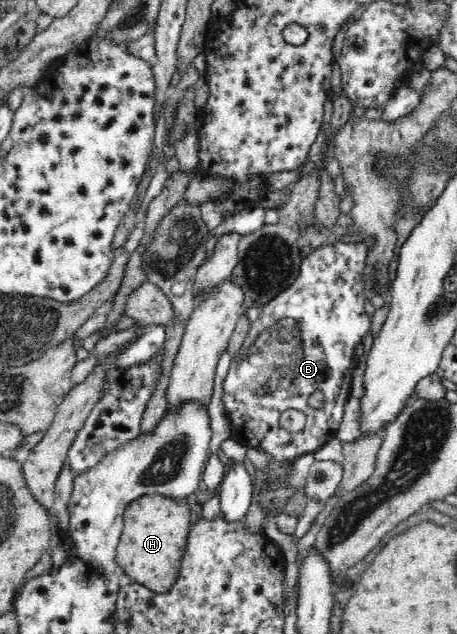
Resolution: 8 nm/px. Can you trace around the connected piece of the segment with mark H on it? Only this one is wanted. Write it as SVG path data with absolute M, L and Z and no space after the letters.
M153 494L131 502L122 515L124 527L116 550L116 561L123 569L125 578L155 594L162 595L171 590L179 575L183 544L191 526L190 508L184 502L169 501Z

